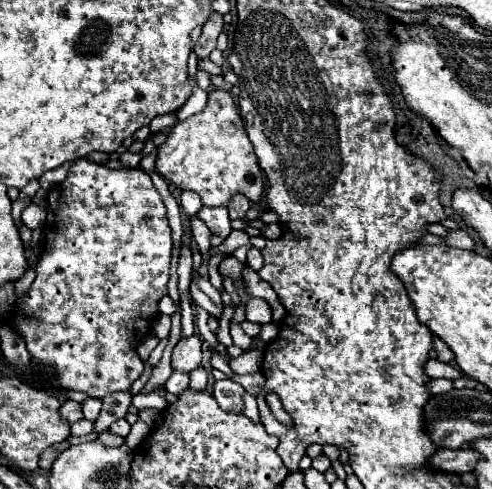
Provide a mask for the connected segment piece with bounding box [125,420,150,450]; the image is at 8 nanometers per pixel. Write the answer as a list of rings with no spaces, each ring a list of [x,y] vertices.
[[[138,420],[131,426],[131,430],[128,436],[125,438],[125,444],[130,448],[134,449],[138,444],[141,444],[150,433],[150,428],[141,420]]]

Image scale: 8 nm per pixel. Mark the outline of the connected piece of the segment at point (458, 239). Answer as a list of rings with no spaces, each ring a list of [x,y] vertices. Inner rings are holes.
[[[448,230],[444,236],[444,242],[454,248],[464,248],[464,250],[474,250],[474,240],[464,232],[464,230]]]

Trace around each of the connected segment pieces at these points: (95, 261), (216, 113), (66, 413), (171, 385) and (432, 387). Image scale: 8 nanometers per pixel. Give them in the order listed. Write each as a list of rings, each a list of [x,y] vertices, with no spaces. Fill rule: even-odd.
[[[78,158],[76,164],[70,168],[66,180],[60,186],[48,190],[46,212],[48,212],[48,218],[46,218],[46,226],[44,226],[44,250],[42,250],[40,262],[36,264],[36,280],[32,282],[30,290],[24,296],[16,298],[16,304],[14,304],[16,312],[14,312],[14,318],[10,318],[10,324],[24,336],[26,348],[32,356],[32,362],[40,368],[40,372],[48,378],[48,382],[54,388],[86,392],[92,398],[106,398],[108,394],[128,390],[132,386],[132,382],[144,370],[144,364],[142,364],[140,356],[136,354],[136,346],[148,336],[148,332],[154,324],[154,316],[158,314],[158,302],[168,292],[166,284],[170,278],[172,232],[170,232],[168,216],[166,216],[166,206],[164,206],[160,194],[156,192],[152,178],[144,170],[140,170],[140,168],[114,168],[112,170],[102,164],[88,162],[86,158]]]
[[[210,90],[206,108],[172,126],[166,142],[158,146],[156,152],[158,174],[180,190],[196,192],[204,206],[228,206],[236,194],[258,202],[264,194],[258,158],[246,134],[240,110],[226,90]]]
[[[66,400],[66,402],[60,406],[60,416],[62,416],[62,420],[66,420],[68,424],[74,424],[74,422],[82,420],[82,406],[80,406],[78,402]]]
[[[172,372],[172,376],[168,378],[168,382],[164,384],[166,392],[172,392],[172,394],[182,394],[186,388],[188,388],[188,374],[178,374],[178,372]]]
[[[438,378],[438,380],[430,380],[426,384],[428,392],[430,394],[444,394],[444,392],[450,392],[454,386],[452,386],[452,380],[446,380],[446,378]]]

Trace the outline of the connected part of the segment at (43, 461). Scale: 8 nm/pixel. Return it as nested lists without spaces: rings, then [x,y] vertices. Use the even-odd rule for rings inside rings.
[[[65,440],[61,443],[54,444],[54,446],[50,446],[50,448],[46,448],[46,450],[42,452],[42,456],[40,456],[40,468],[48,472],[50,466],[52,466],[52,462],[54,462],[54,458],[69,447],[70,443]]]

